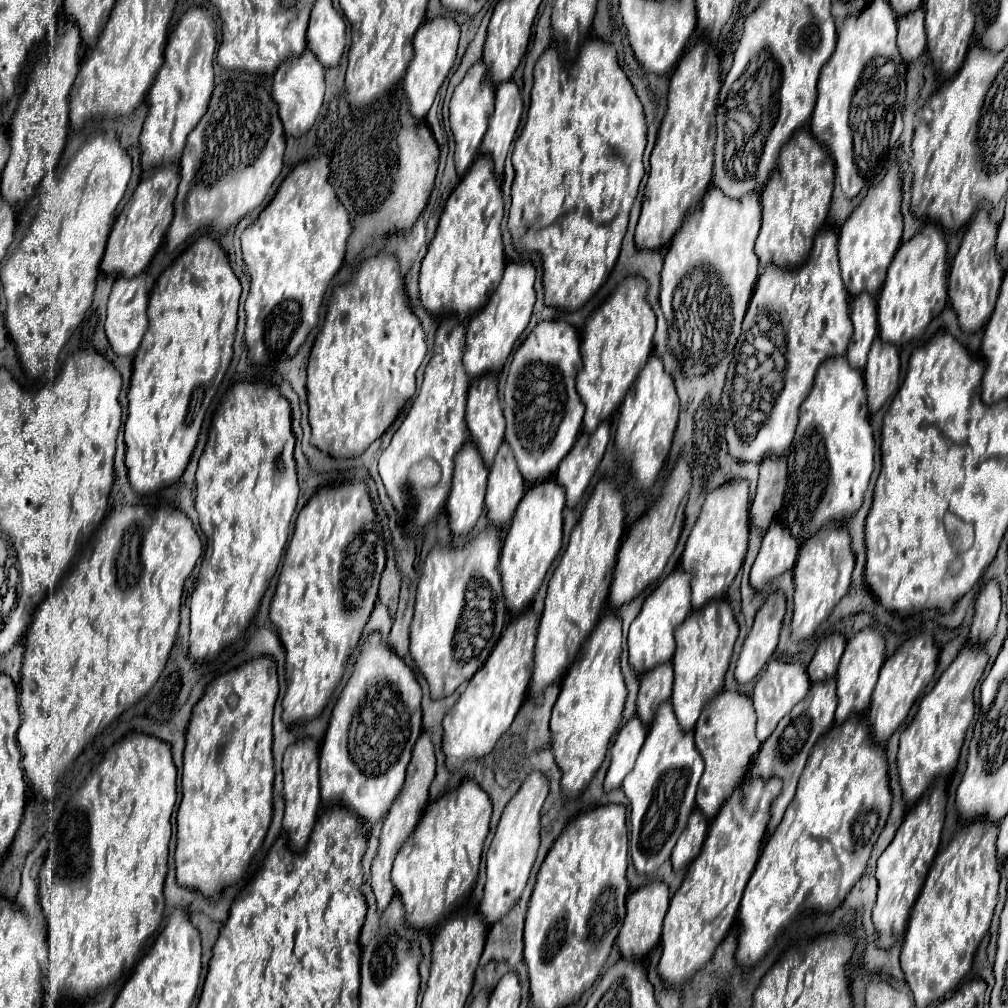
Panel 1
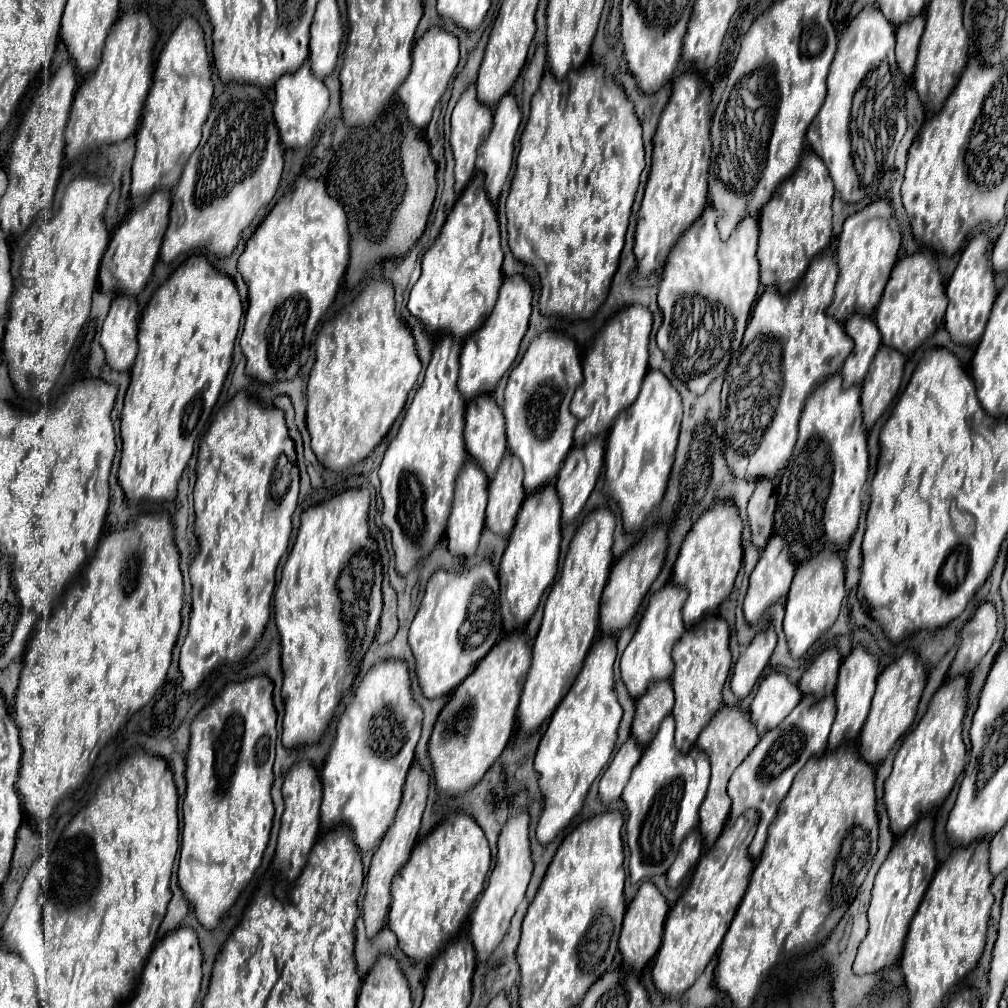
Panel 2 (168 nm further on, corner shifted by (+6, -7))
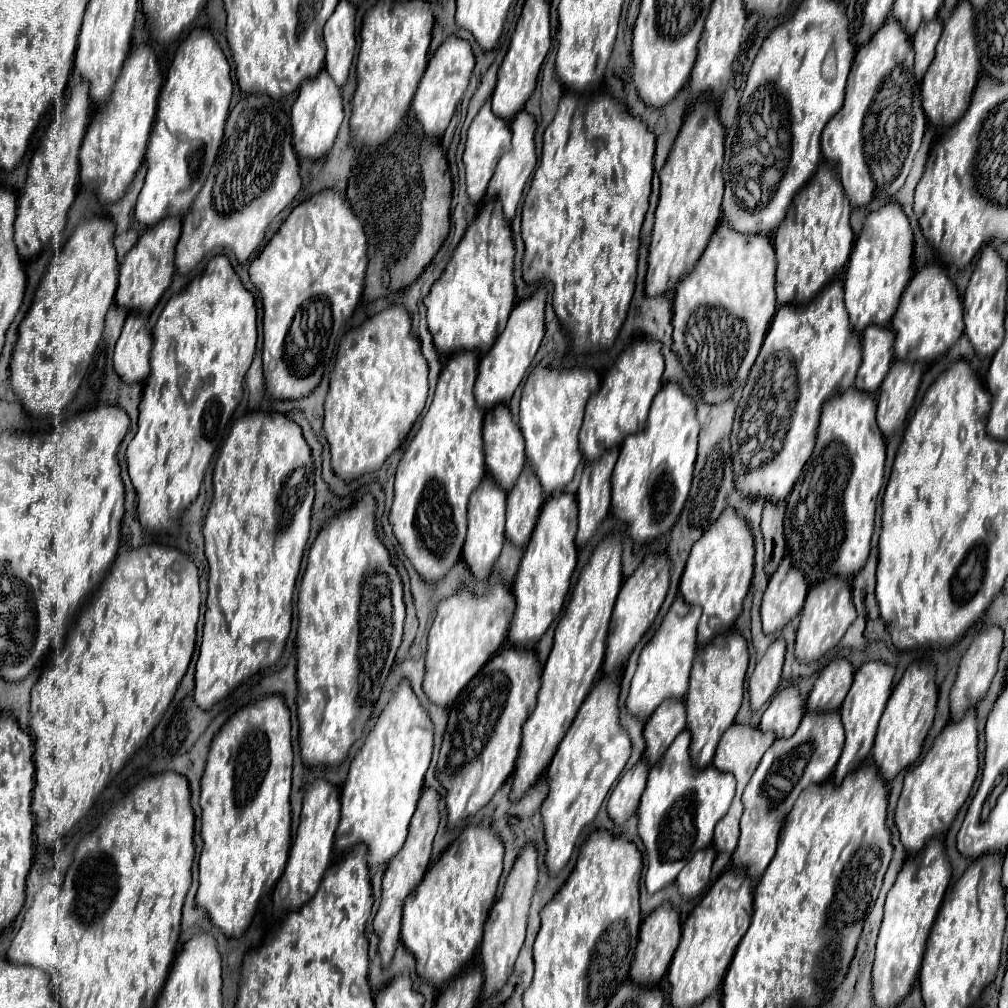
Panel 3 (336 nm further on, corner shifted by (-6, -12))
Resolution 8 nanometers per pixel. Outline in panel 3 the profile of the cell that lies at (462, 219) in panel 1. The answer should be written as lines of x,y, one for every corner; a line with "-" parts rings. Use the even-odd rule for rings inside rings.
490,199
468,225
444,273
424,299
428,309
428,329
438,353
454,353
462,349
490,351
498,333
506,327
516,299
512,277
514,253
510,223
502,215
500,201

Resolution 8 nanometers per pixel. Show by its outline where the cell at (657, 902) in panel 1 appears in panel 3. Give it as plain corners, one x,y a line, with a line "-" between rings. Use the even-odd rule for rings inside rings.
664,901
640,925
640,937
638,937
638,945
636,945
636,953
634,953
630,977
634,981
638,981
640,985
644,985
644,987
656,985
662,979
662,975
666,973
666,969
668,969
668,965
672,961
672,955
674,955
678,943
680,943
680,915
672,907
670,901

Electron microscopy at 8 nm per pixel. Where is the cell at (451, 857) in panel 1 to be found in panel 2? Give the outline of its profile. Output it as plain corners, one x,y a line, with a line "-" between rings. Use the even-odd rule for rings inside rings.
456,814
446,822
438,824
430,836
426,836
414,848
410,860
400,870
398,878
392,882
392,904
388,912
388,926
398,938
398,948
418,964
430,964
432,958
446,948
446,944
456,936
462,922
468,918
476,896
484,890
484,880
490,870
490,846
484,830
468,814

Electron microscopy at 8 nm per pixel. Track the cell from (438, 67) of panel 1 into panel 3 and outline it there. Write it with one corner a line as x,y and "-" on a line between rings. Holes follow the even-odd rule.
450,35
438,49
436,53
432,55
432,59
428,61
428,67
426,67
426,73
418,85
418,91
414,95
414,101
412,101
412,109
418,117
418,121
422,123
424,131
432,137
442,137
442,133
446,131
450,119
452,119
452,113
462,97
462,93
466,91
468,87
468,81
470,81
470,75
472,75
472,69
474,69
474,55
472,55
472,49
470,49
470,43
460,39
460,37
454,37

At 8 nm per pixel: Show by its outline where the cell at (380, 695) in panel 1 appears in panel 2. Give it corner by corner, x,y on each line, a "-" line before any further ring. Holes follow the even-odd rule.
386,660
372,666
372,670
362,678
362,682
354,684
354,692
356,692
356,698
354,702
348,704
348,708
344,710
338,722
336,742
332,744
324,770
322,770
324,798
322,798
320,816
322,816
322,828
326,830
338,824
350,826
360,852
368,852
368,850
378,848
378,844
382,842
384,834
388,832
398,812
404,780
414,762
414,748
422,732
422,708
412,700
408,668
404,662
398,662
398,660

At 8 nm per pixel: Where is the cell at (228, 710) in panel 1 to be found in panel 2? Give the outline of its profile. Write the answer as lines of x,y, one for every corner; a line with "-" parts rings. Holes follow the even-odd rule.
266,676
228,684
224,694
192,722
178,884
206,930
214,930
232,908
268,846
274,818
270,788
276,738
272,682

